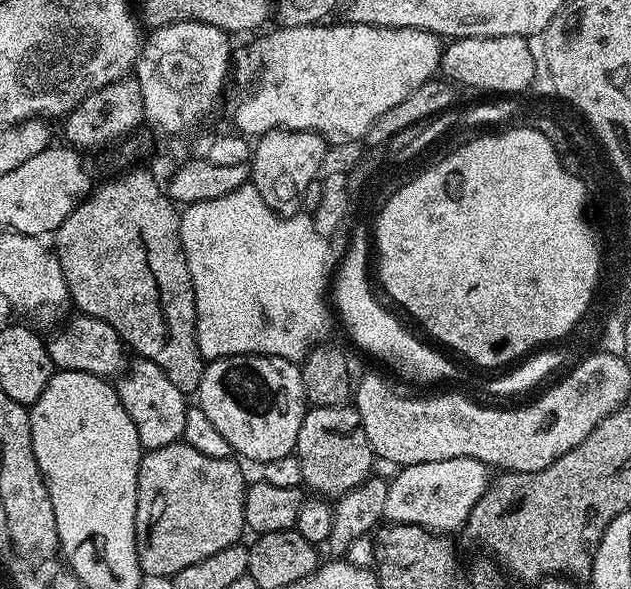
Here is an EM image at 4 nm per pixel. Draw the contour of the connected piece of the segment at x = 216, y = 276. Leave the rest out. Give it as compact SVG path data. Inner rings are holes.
M246 185L235 189L233 193L227 193L225 197L215 197L213 201L190 203L180 212L180 217L182 248L186 253L186 261L190 267L191 281L194 287L194 303L197 310L197 344L201 358L212 361L228 355L274 355L296 364L304 361L314 346L324 340L321 338L325 335L325 326L329 323L329 315L331 319L331 307L327 302L327 288L331 283L330 240L321 235L319 229L315 229L312 214L277 215L269 208L267 201L263 201L263 197L259 197L255 188Z

